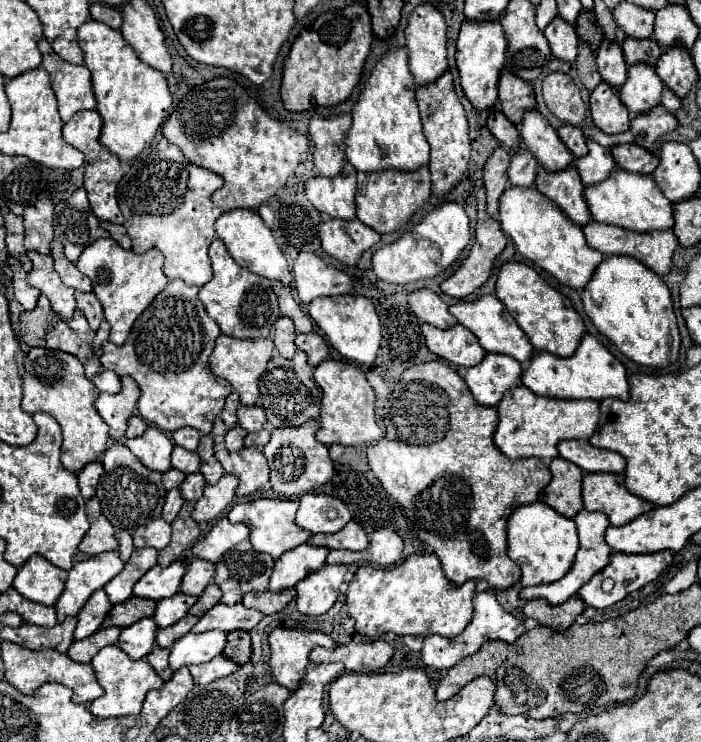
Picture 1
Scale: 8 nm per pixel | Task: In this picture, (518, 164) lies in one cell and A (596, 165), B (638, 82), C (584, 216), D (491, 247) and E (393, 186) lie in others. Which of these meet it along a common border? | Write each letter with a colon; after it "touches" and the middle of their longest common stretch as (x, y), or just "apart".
A: apart
B: apart
C: touches (536, 177)
D: apart
E: apart

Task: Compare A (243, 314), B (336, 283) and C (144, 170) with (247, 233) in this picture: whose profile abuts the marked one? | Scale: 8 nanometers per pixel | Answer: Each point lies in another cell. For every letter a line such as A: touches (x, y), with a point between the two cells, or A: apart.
A: touches (239, 264)
B: touches (291, 272)
C: touches (214, 228)

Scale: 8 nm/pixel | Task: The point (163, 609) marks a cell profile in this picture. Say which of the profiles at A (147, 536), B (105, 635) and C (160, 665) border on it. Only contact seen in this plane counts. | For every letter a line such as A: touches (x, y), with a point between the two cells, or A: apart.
A: apart
B: apart
C: apart

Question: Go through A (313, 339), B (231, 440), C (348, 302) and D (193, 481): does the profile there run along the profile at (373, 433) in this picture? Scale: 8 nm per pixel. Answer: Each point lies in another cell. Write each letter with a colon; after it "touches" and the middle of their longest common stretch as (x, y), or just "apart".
A: touches (321, 362)
B: apart
C: touches (354, 363)
D: apart

